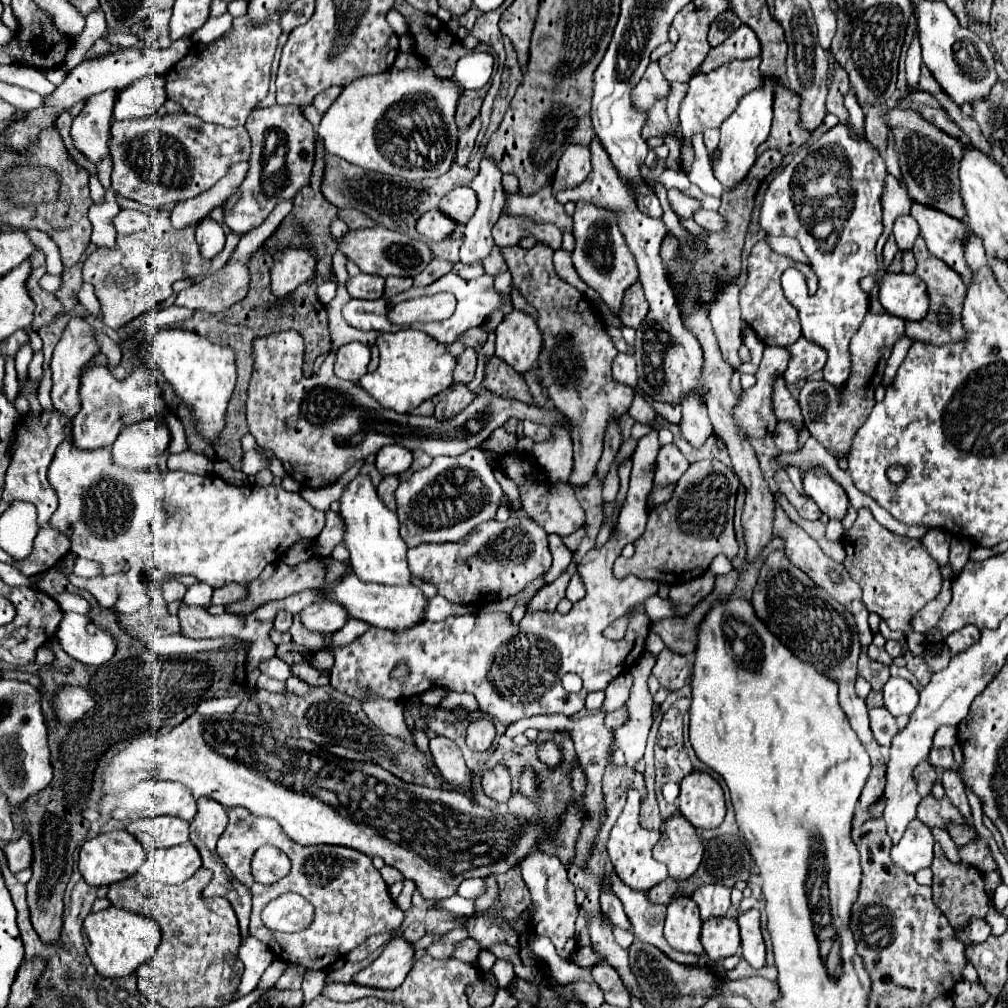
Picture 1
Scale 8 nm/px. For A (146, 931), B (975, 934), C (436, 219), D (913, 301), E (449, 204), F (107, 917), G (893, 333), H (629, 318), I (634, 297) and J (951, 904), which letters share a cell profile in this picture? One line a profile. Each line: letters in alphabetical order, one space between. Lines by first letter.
A F
B
C
D
E
G
H I
J

